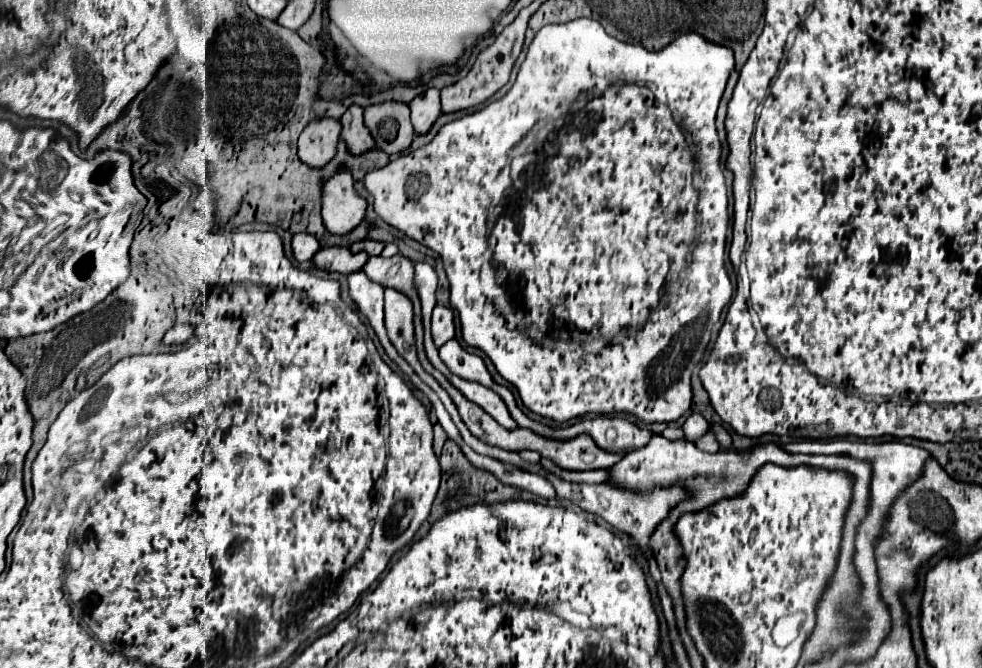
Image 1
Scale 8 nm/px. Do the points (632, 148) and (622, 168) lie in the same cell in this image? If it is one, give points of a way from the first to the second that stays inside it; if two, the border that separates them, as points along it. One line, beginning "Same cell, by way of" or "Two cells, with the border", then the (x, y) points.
Same cell, by way of (624, 155)

